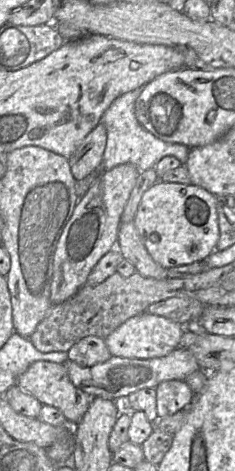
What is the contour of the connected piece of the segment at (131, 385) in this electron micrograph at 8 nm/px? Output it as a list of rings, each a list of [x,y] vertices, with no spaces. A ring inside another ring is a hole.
[[[178,347],[163,357],[152,359],[130,359],[113,356],[107,361],[92,367],[82,367],[68,359],[64,363],[73,385],[94,397],[102,397],[122,403],[126,398],[145,388],[156,388],[161,382],[183,380],[191,373],[200,370],[200,366],[188,348]]]

